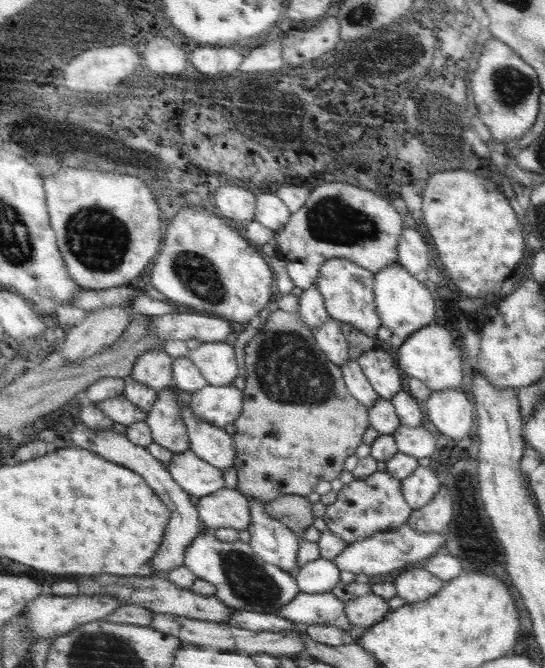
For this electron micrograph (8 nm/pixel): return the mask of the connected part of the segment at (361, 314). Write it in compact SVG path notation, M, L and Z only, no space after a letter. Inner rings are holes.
M329 260L321 270L321 278L315 284L327 300L327 310L333 320L347 322L355 326L365 336L375 338L379 328L383 326L383 318L379 316L377 296L375 296L375 272L359 266L351 260Z

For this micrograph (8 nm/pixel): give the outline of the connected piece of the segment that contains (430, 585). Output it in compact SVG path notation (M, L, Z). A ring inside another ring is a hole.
M413 568L409 572L403 572L395 580L395 586L399 590L399 598L403 598L405 604L427 602L427 598L437 594L443 584L445 582L441 578L437 578L435 574L431 574L423 568Z

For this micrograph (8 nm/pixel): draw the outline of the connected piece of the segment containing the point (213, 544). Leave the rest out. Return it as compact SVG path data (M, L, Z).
M211 530L199 534L185 550L185 566L195 572L197 578L219 586L219 592L215 596L225 604L237 608L239 612L257 612L271 616L301 592L299 580L293 572L287 572L281 566L259 558L249 542L223 542Z

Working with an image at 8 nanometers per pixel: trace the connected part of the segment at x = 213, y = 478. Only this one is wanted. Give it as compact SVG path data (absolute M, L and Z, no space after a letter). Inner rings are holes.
M193 450L173 452L167 470L171 472L173 480L179 482L183 490L195 498L203 498L225 488L225 472L199 458L199 454L195 454Z

